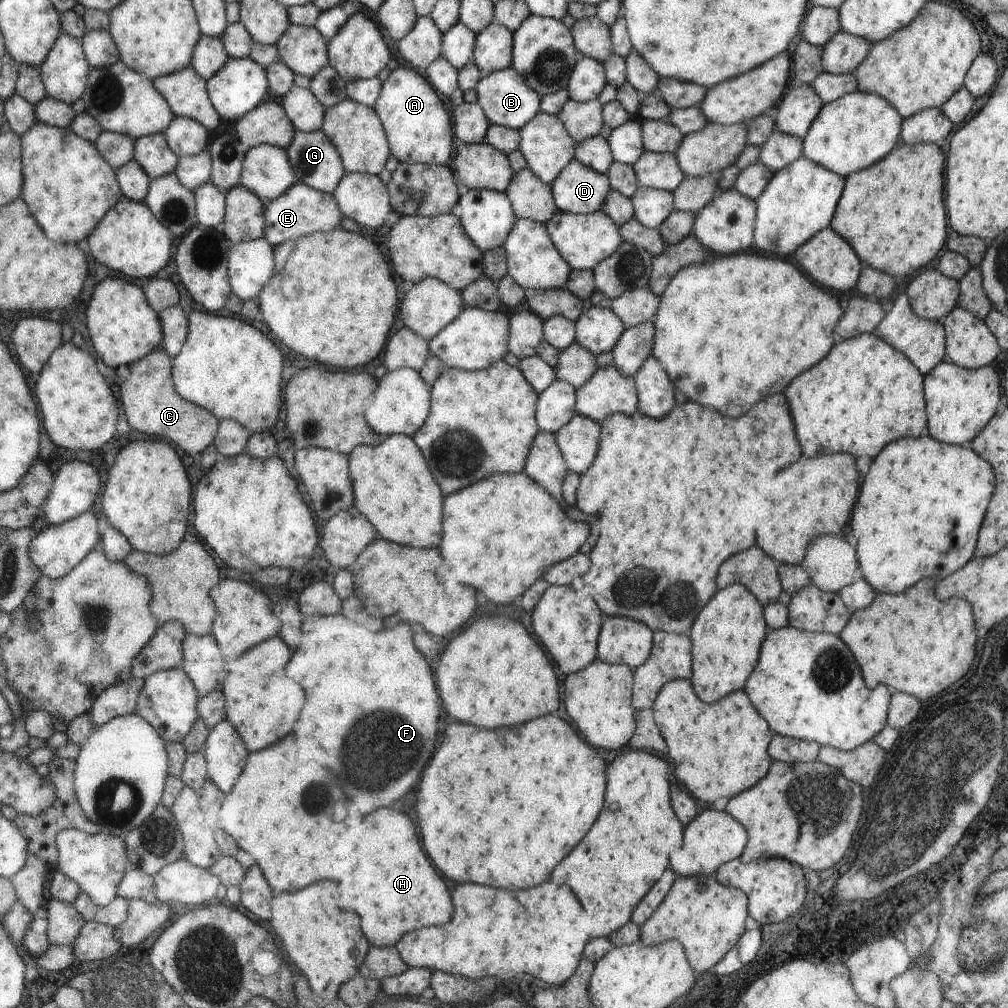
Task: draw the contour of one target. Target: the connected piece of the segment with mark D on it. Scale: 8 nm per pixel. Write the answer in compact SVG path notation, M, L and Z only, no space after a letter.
M575 158L552 182L555 205L569 213L599 211L611 192L610 177Z

